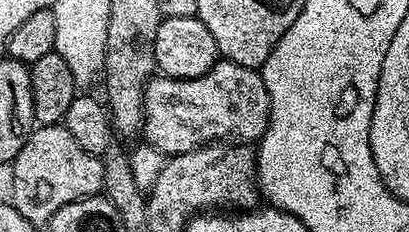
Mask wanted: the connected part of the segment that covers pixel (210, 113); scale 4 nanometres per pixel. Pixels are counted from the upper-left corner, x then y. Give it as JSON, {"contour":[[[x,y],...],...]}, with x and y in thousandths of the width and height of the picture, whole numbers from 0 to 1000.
{"contour":[[[533,263],[506,315],[465,341],[421,341],[386,319],[355,371],[355,517],[345,543],[352,612],[396,672],[421,677],[467,659],[511,616],[570,603],[609,625],[633,608],[658,547],[658,405],[643,366],[636,302],[575,280],[557,263]]]}

